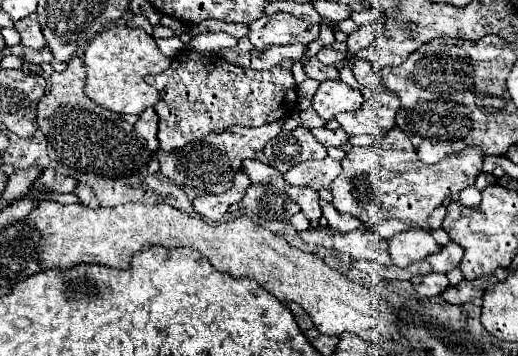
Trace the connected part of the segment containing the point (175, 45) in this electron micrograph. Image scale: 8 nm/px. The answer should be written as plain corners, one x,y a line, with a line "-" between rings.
175,36
173,38
155,38
155,42
157,42
159,50
169,58
175,58
179,52
185,50
185,44

